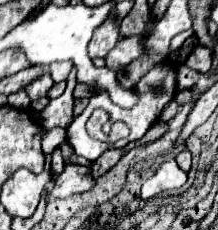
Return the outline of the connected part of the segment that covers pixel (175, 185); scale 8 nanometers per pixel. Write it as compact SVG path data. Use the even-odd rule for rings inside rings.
M174 159L166 161L162 163L162 167L156 171L152 179L144 181L142 199L150 199L166 191L180 189L184 183L186 183L186 171L182 171Z

